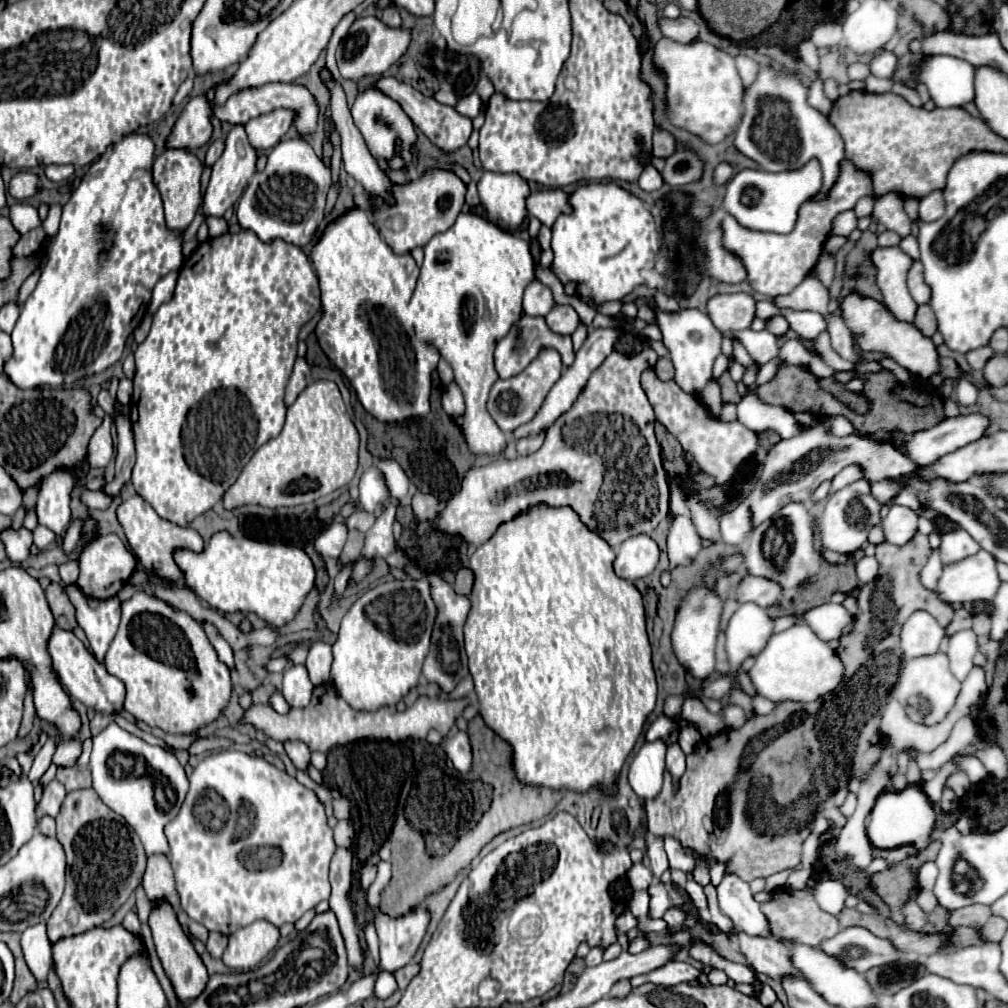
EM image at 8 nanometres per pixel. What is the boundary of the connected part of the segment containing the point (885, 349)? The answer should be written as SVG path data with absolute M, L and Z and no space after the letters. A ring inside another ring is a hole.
M851 291L847 297L843 297L843 301L839 303L839 315L845 321L845 325L849 327L855 345L863 351L863 353L883 353L891 359L895 359L899 365L903 365L905 369L909 369L911 373L917 373L921 377L931 377L939 365L937 365L937 349L931 343L929 337L925 337L915 325L899 321L883 303L879 303L877 299L871 297L863 297L857 291Z

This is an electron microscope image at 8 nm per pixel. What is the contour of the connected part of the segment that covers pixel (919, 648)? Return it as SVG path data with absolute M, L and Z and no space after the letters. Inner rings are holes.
M915 611L901 629L901 647L907 659L939 651L945 629L927 611Z

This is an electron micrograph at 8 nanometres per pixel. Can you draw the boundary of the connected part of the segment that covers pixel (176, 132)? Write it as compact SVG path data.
M205 95L193 97L177 119L171 137L167 139L167 147L185 147L195 151L205 145L211 137L211 109Z

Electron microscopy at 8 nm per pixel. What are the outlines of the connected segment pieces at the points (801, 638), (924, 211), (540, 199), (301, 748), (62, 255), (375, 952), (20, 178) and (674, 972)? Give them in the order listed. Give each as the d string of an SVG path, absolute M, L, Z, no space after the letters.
M793 625L787 631L773 635L767 647L757 655L755 665L749 669L749 677L755 689L777 701L815 701L825 693L831 693L843 679L843 665L837 653L821 641L809 625Z
M933 191L919 203L919 221L935 221L945 213L941 191Z
M561 189L533 191L527 197L525 205L527 205L527 213L537 217L547 227L553 225L553 221L559 217L559 213L565 213L565 209L569 209L567 193L563 193Z
M295 741L295 743L285 743L285 749L287 749L287 755L293 761L293 765L297 769L307 771L307 765L309 765L309 749L307 749L307 745L301 743L301 741Z
M129 133L125 135L121 141L113 143L107 147L107 151L101 155L101 159L97 159L89 171L85 173L81 185L77 187L77 191L71 195L71 199L67 201L67 205L63 207L63 217L61 217L61 225L59 231L49 247L49 255L45 261L45 267L41 269L41 279L35 287L35 291L29 295L29 299L25 301L21 315L17 319L17 325L11 333L13 339L13 353L11 357L5 361L5 375L21 389L31 389L31 387L39 387L39 385L63 385L63 383L73 383L81 377L89 377L95 375L99 371L105 371L107 367L111 367L113 363L117 363L121 359L123 347L127 337L133 333L133 329L141 323L141 317L147 311L147 305L151 301L153 295L153 287L159 279L163 279L165 275L169 275L171 271L179 271L183 265L183 231L171 231L165 225L163 219L163 201L161 195L157 191L157 187L153 185L151 179L151 165L153 165L153 157L155 157L155 145L151 141L149 135L141 135L141 133Z
M374 921L364 928L368 950L376 965L379 963L379 940L374 926Z
M29 171L17 173L9 183L9 195L17 201L31 199L37 193L37 189L39 189L39 177Z
M671 961L669 965L665 965L665 969L657 969L657 973L649 973L647 979L655 985L665 985L665 987L673 987L679 983L687 983L687 981L695 981L699 977L699 971L689 965L689 963L679 963L679 961Z

